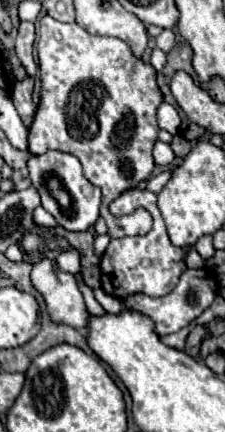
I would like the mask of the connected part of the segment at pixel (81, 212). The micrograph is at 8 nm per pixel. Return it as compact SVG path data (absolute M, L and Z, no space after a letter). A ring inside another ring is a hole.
M50 150L48 154L42 154L42 156L32 156L28 160L28 168L30 168L30 178L32 178L32 184L34 188L40 192L40 200L42 200L42 206L58 220L58 224L66 230L88 230L94 226L98 214L100 214L100 188L94 188L82 174L82 166L78 162L76 156L72 154L64 154L64 152L56 152L56 150ZM50 176L56 176L60 180L60 184L68 190L68 194L72 196L72 210L74 210L74 216L68 216L60 206L58 202L50 196L48 188L46 188L46 180Z

